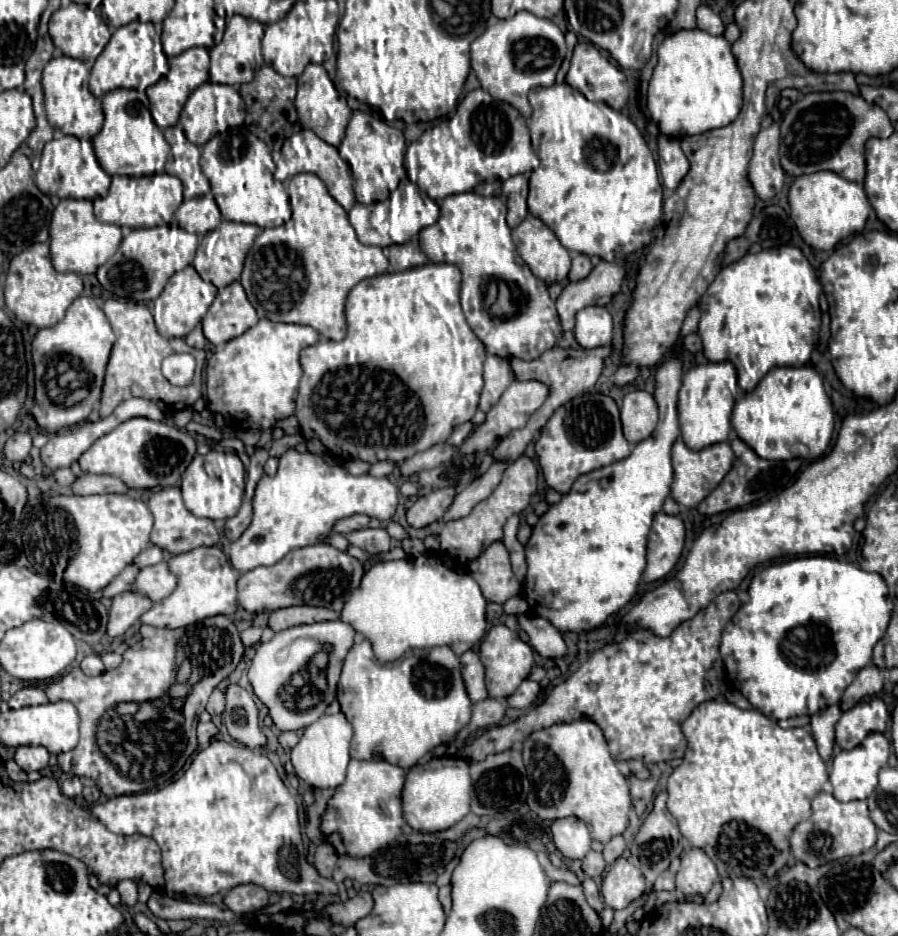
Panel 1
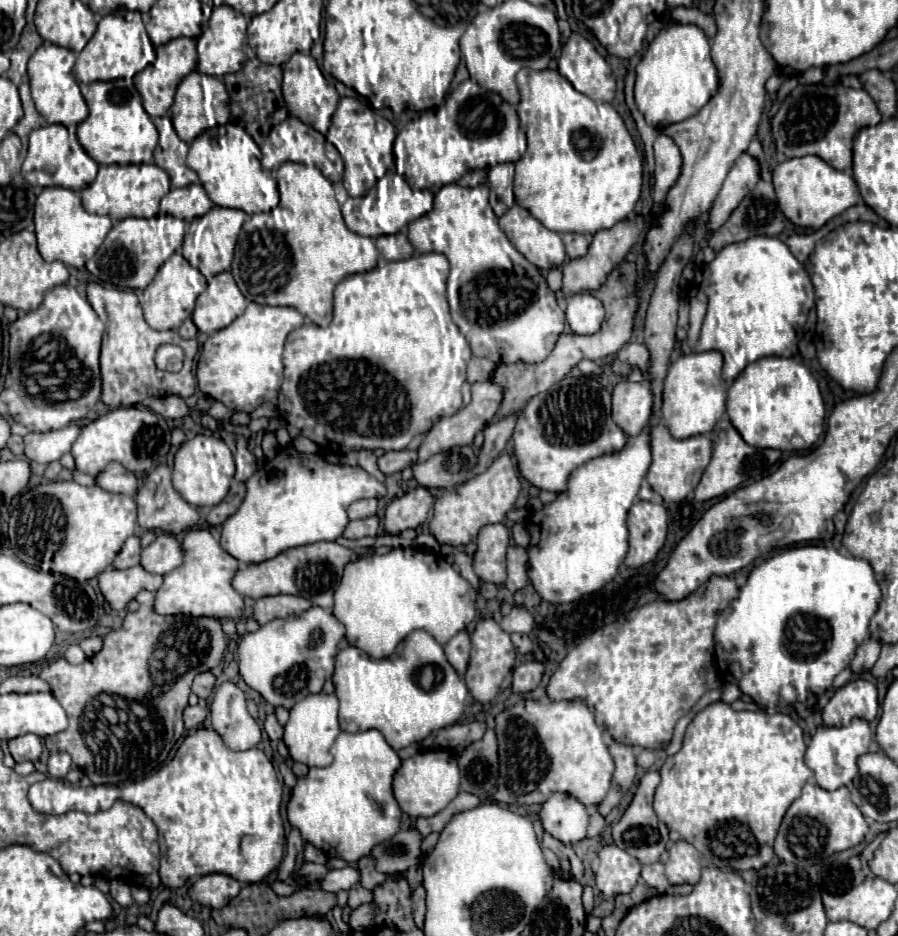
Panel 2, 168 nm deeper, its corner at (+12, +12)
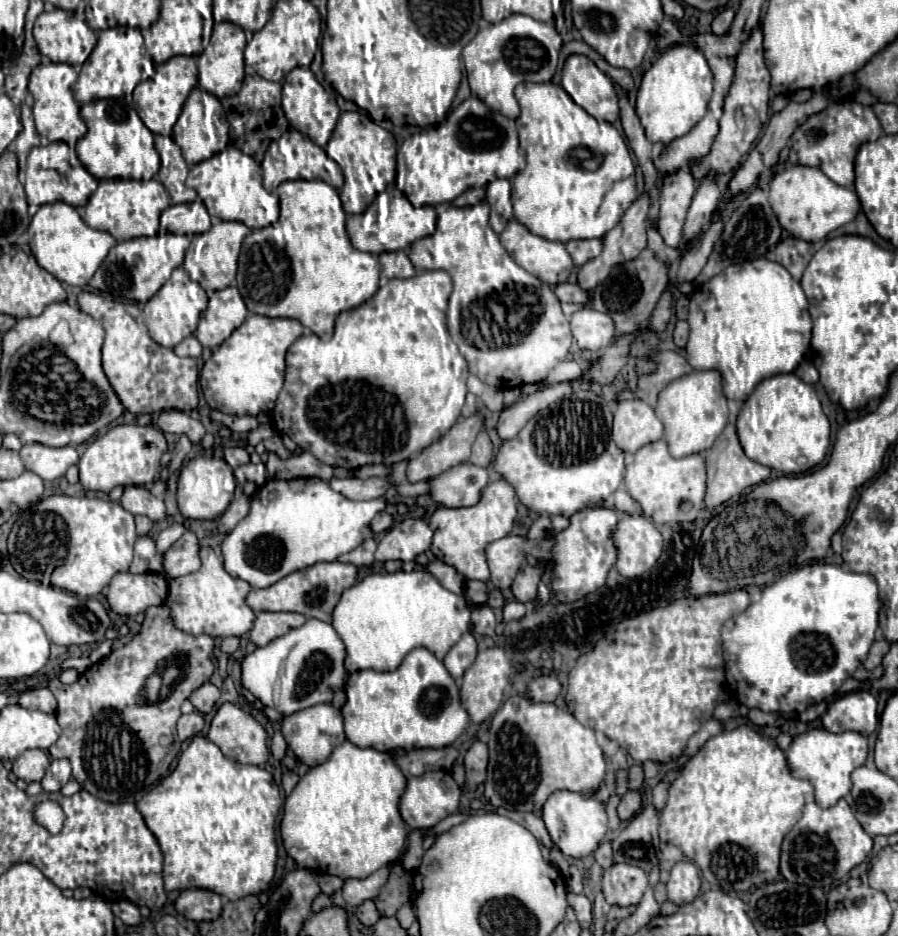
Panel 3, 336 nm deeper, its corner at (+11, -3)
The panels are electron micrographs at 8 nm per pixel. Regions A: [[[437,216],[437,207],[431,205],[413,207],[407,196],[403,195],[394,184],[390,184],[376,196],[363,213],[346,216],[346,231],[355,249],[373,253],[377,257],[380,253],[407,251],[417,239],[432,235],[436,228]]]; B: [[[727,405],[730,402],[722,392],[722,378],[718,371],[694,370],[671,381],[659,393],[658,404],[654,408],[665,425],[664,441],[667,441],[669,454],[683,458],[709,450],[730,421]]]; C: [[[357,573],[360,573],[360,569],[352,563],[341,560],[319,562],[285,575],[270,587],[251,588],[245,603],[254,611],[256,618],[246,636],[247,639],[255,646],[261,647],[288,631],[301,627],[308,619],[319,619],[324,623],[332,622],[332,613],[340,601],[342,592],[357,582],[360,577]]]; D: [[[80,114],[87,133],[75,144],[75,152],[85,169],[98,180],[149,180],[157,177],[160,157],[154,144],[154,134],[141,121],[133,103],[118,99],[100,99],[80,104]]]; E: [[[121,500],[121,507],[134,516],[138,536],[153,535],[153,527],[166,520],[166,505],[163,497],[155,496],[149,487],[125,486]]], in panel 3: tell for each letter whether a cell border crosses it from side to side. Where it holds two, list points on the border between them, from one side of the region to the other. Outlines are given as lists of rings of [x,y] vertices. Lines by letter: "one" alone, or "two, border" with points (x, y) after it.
A: one
B: one
C: two, border (256, 614), (260, 611), (293, 611), (300, 612), (307, 619)
D: one
E: two, border (133, 515), (144, 514), (158, 523)

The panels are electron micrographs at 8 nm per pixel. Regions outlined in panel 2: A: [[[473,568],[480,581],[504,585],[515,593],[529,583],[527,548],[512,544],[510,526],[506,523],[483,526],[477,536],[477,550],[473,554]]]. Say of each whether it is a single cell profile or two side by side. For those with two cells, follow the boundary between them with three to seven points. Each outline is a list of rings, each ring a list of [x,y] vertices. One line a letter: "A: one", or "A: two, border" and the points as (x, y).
A: two, border (512, 544), (506, 549), (506, 576), (503, 584)

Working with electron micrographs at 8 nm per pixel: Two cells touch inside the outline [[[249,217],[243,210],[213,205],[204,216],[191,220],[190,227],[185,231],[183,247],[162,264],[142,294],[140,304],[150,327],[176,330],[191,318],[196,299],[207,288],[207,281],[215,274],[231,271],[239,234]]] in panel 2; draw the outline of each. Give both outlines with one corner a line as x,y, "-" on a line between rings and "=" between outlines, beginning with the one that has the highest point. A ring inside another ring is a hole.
213,205
204,216
191,220
190,227
185,231
182,256
190,265
196,265
208,280
215,274
231,271
239,234
249,217
243,210
=
182,248
174,252
162,267
158,269
155,278
148,284
142,294
142,310
147,324
155,330
176,330
188,318
191,318
198,295
207,288
207,281
196,265
190,265
182,256

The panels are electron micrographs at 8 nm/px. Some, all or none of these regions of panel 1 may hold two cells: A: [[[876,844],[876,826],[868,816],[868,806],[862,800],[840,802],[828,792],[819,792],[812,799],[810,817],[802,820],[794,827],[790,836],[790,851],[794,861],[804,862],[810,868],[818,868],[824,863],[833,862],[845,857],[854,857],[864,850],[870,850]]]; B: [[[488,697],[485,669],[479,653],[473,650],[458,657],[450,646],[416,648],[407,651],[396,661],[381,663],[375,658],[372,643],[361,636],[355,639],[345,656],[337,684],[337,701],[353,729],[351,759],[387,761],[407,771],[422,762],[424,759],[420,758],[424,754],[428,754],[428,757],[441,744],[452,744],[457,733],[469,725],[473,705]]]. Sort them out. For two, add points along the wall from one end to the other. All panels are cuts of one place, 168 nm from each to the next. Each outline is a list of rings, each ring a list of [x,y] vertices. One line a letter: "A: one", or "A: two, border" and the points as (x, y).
A: one
B: two, border (459, 657), (461, 676), (472, 705)

